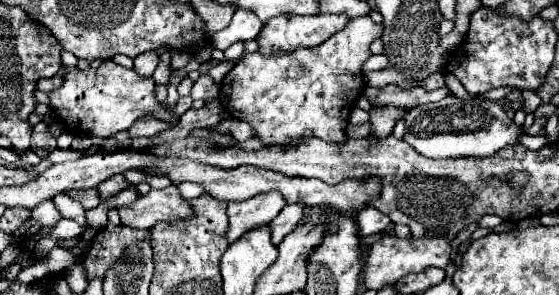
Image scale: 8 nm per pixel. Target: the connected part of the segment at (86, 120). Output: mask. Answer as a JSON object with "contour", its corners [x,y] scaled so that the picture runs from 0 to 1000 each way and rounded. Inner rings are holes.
{"contour":[[[200,203],[179,217],[175,237],[118,231],[118,278],[89,325],[93,373],[118,420],[118,441],[136,461],[179,461],[193,468],[215,441],[229,441],[247,400],[277,393],[313,427],[318,393],[302,386],[275,325],[279,278],[272,264],[250,264],[240,237],[225,237]],[[147,420],[147,427],[143,427]]]}

